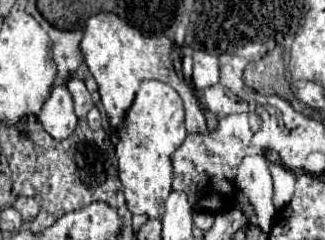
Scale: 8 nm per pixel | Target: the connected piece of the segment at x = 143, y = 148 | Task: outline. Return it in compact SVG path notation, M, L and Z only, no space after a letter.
M142 81L130 111L126 113L124 129L118 133L118 137L118 177L128 209L142 211L150 207L150 217L162 217L164 201L172 191L170 155L186 139L184 105L180 95L162 81Z

